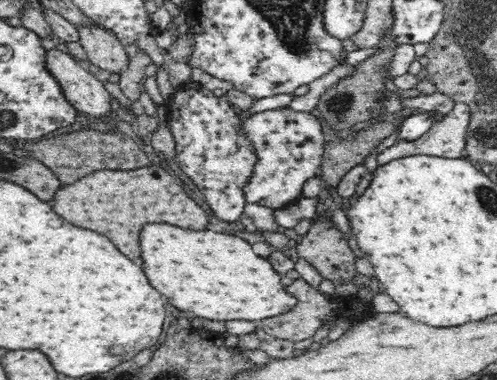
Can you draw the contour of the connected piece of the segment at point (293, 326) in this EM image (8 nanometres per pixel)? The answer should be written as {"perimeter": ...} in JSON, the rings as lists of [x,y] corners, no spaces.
{"perimeter":[[[298,278],[291,285],[285,287],[286,291],[295,297],[296,307],[284,315],[276,315],[270,319],[262,319],[259,325],[268,335],[276,339],[287,339],[294,342],[302,341],[312,337],[322,324],[330,321],[330,329],[336,324],[340,317],[347,318],[350,321],[350,326],[354,323],[364,321],[368,315],[372,315],[371,306],[366,307],[363,302],[360,302],[358,296],[348,296],[329,300],[318,290],[312,288],[303,278]]]}

